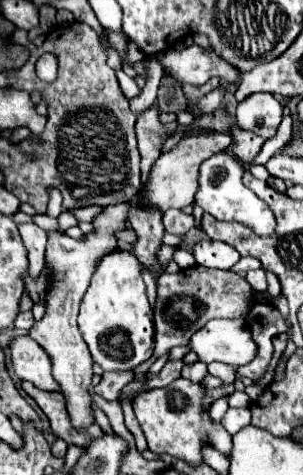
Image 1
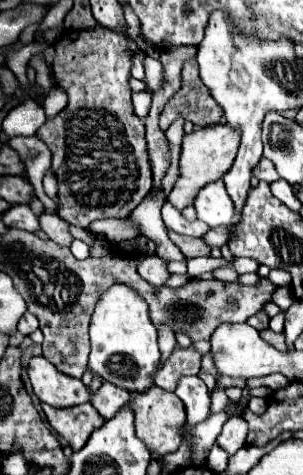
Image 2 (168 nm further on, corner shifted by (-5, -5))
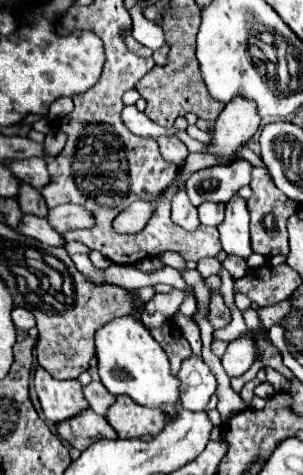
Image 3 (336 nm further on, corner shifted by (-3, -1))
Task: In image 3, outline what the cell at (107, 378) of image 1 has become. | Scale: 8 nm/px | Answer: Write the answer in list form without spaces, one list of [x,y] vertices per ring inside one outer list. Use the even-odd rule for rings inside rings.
[[[91,382],[89,386],[83,388],[83,394],[89,402],[89,406],[99,414],[99,416],[105,416],[109,406],[115,402],[115,394],[111,394],[101,382]]]

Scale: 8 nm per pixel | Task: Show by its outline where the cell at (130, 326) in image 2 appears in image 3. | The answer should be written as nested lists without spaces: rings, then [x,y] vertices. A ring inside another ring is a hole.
[[[121,316],[103,324],[95,332],[95,356],[99,362],[101,382],[111,394],[127,394],[137,404],[161,408],[169,418],[177,414],[175,402],[179,400],[179,380],[171,376],[165,350],[155,342],[141,320],[135,316]]]

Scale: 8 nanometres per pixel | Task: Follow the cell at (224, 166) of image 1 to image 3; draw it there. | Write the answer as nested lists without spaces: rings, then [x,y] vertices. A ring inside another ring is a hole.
[[[203,202],[199,208],[199,220],[205,226],[219,226],[223,220],[223,212],[225,212],[225,204],[217,204],[217,202]]]

